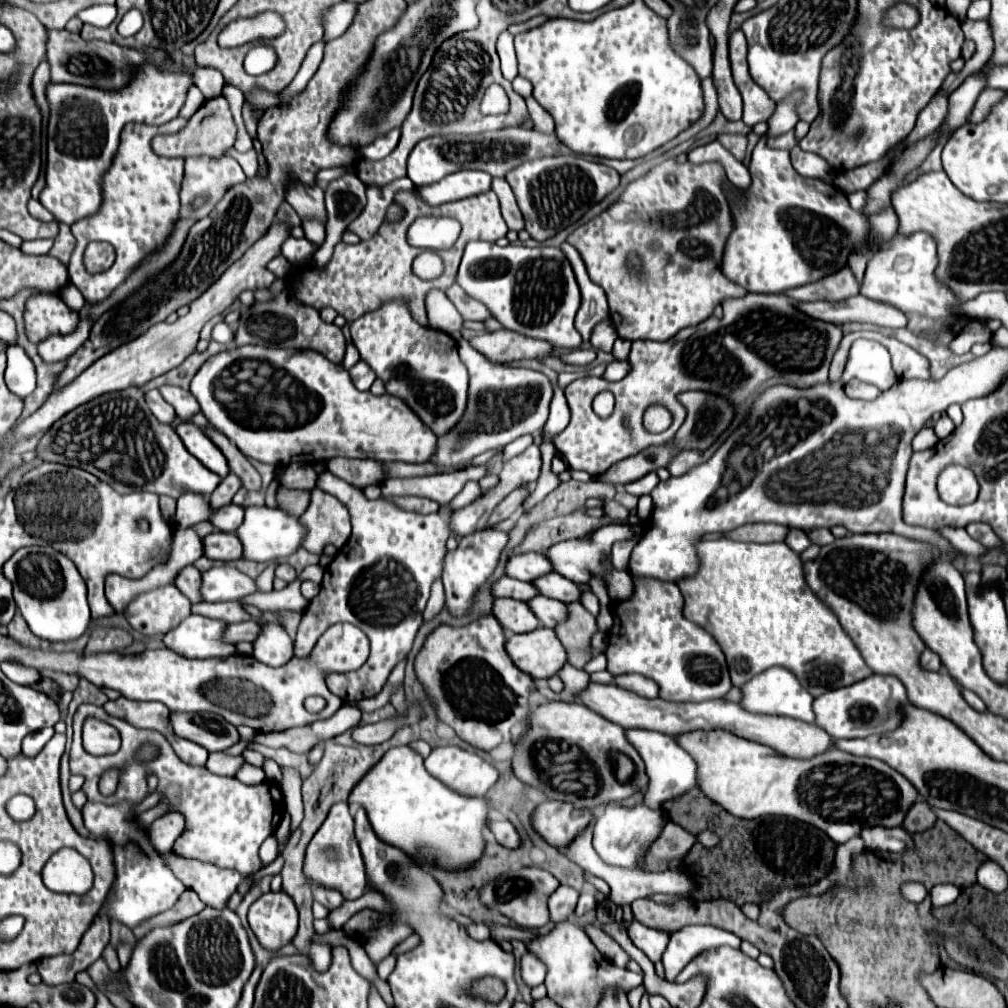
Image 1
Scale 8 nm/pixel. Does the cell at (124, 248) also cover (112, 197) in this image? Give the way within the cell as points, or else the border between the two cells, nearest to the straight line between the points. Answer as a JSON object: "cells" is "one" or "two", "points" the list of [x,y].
{"cells":"one","points":[[108,225]]}

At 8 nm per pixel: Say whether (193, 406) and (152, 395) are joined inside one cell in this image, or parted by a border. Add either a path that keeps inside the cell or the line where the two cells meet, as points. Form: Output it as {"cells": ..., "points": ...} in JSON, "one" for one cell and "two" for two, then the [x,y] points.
{"cells":"two","points":[[159,390],[161,391],[163,398],[167,402],[169,402],[171,406],[173,406],[178,417]]}

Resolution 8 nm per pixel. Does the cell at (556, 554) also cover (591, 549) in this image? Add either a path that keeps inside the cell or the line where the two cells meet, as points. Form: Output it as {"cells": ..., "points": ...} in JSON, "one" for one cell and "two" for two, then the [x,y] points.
{"cells":"one","points":[[573,554]]}

